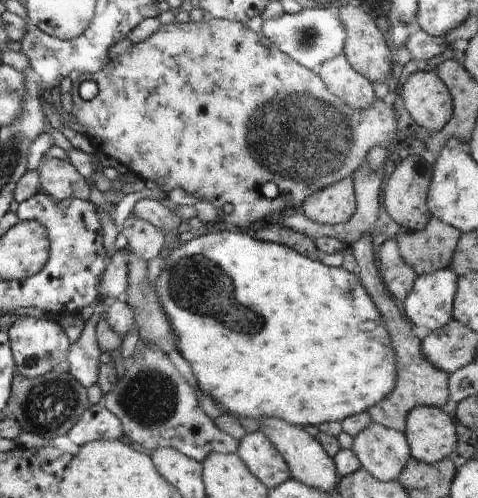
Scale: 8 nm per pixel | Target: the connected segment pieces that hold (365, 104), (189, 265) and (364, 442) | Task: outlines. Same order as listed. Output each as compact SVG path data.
M344 53L324 62L318 75L334 96L352 108L368 110L376 100L373 84L348 64Z
M222 231L208 233L184 244L176 245L172 251L168 250L163 257L165 265L163 271L156 278L154 286L160 300L162 310L166 312L170 326L178 338L177 350L188 360L192 372L196 377L198 388L211 396L228 415L238 418L279 418L288 424L318 426L324 423L341 422L348 416L354 416L367 411L372 405L378 404L386 398L394 384L396 384L396 356L390 342L390 334L384 326L384 318L368 292L360 277L344 270L342 267L329 267L322 261L312 260L299 252L270 241L261 241L247 235L246 231Z
M374 422L354 436L352 450L361 467L382 482L397 479L411 457L404 433Z

